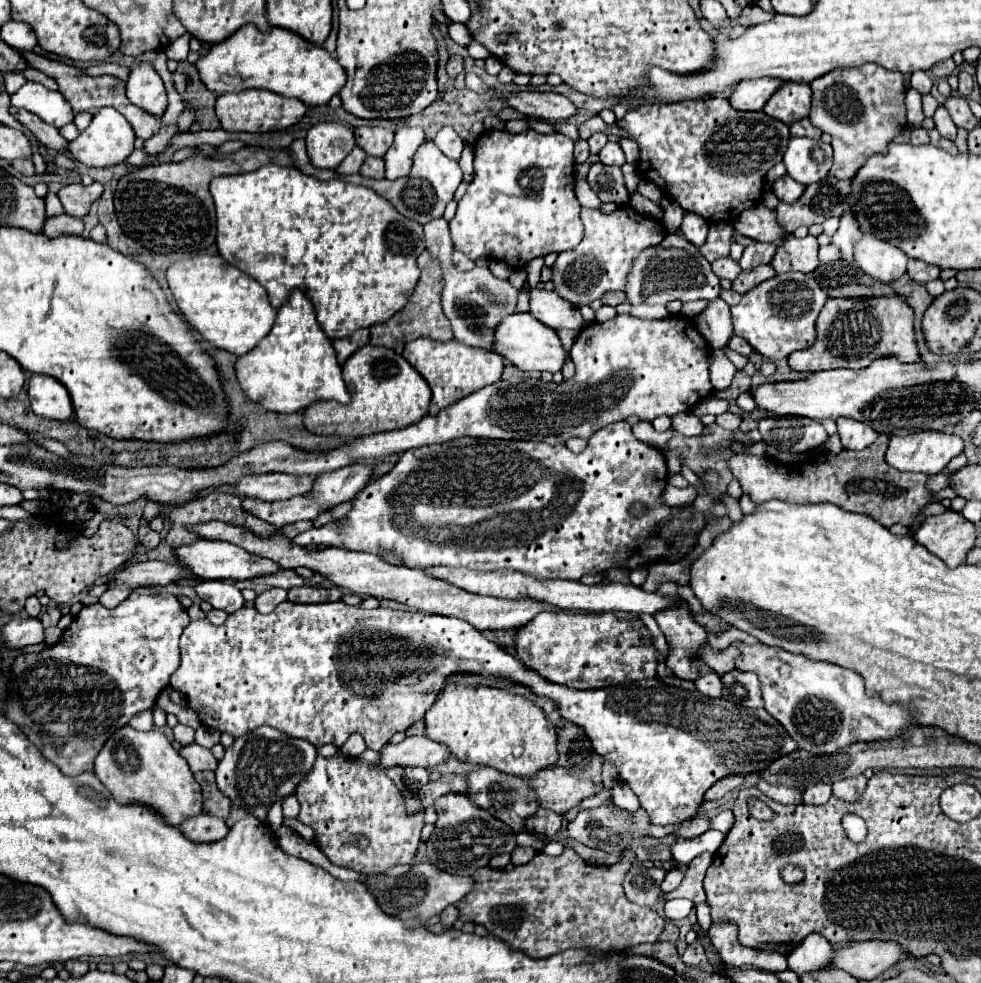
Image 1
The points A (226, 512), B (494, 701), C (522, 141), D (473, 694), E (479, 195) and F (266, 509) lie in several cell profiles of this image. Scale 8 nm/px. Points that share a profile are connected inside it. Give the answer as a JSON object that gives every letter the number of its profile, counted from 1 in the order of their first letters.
{"A":1,"B":2,"C":3,"D":2,"E":3,"F":4}

